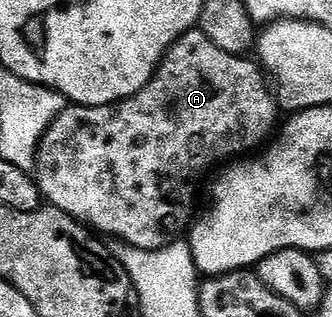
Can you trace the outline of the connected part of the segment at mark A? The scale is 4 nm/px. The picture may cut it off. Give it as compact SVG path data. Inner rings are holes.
M193 29L186 32L174 46L169 47L162 62L156 66L152 79L144 87L138 89L129 99L124 99L120 103L102 105L101 107L65 106L64 110L45 128L36 148L34 178L41 196L57 211L66 213L71 219L75 219L77 223L84 224L85 227L99 233L101 236L113 235L114 238L121 239L119 241L121 244L137 247L143 251L161 251L163 247L169 247L170 244L177 242L183 236L180 234L183 231L185 234L194 222L192 206L196 203L196 182L215 163L221 162L220 164L223 164L225 161L232 161L237 157L244 157L252 153L252 150L268 134L271 136L277 130L276 111L278 112L278 100L269 80L266 78L265 72L262 70L261 64L256 61L251 63L250 60L251 58L243 55L226 53L226 49L218 49L218 45L214 45L214 41L210 41L210 37L206 37L203 31Z

